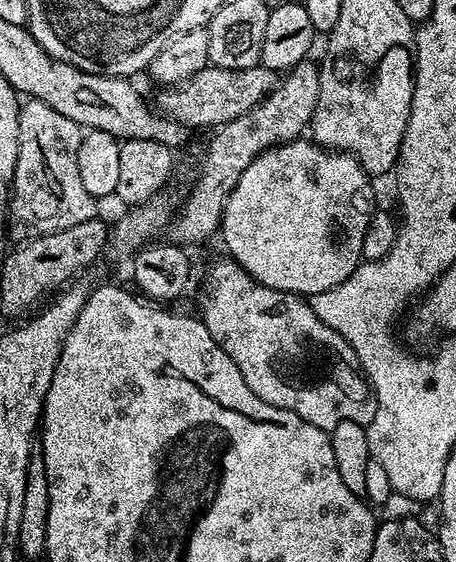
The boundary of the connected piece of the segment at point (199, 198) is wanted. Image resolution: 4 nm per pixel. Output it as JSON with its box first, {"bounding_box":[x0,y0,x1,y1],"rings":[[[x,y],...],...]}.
{"bounding_box":[166,60,320,248],"rings":[[[305,60],[299,62],[292,70],[287,71],[279,79],[278,85],[269,92],[262,101],[250,112],[242,112],[238,120],[230,120],[226,124],[215,127],[211,131],[212,139],[208,142],[208,147],[204,150],[204,159],[200,162],[200,171],[196,174],[196,179],[192,182],[192,187],[188,190],[188,195],[184,198],[184,203],[178,206],[174,217],[166,227],[166,234],[169,234],[171,241],[175,245],[185,248],[192,248],[195,242],[204,242],[211,234],[215,235],[220,228],[220,221],[226,208],[226,200],[230,192],[234,190],[234,184],[238,182],[238,176],[246,172],[246,168],[255,160],[259,154],[266,152],[272,146],[279,146],[281,142],[292,142],[301,137],[300,134],[309,129],[312,125],[314,108],[318,104],[318,80],[320,79],[320,67],[315,61]]]}

